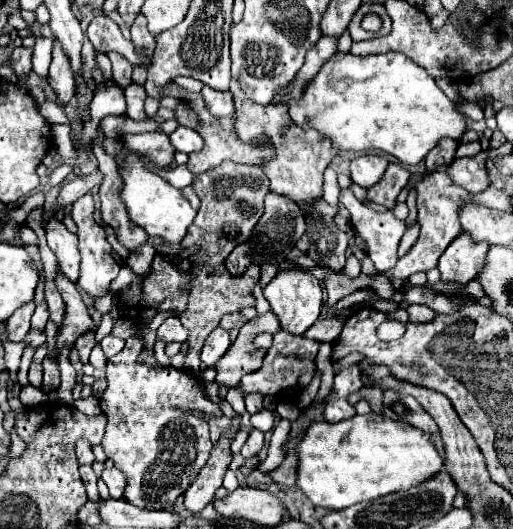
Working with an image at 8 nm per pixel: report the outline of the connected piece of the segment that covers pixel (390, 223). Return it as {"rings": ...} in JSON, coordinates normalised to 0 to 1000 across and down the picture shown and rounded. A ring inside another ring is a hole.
{"rings":[[[669,357],[661,380],[684,403],[684,425],[704,444],[715,467],[715,482],[731,497],[739,516],[754,516],[774,497],[774,467],[789,440],[789,422],[770,414],[762,399],[735,403],[712,391],[680,357]]]}

